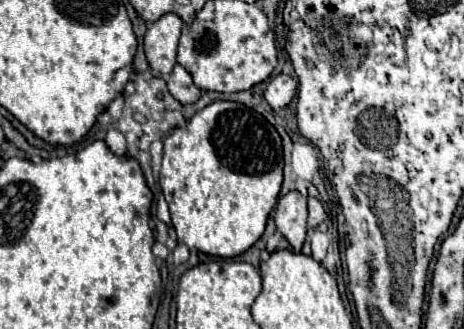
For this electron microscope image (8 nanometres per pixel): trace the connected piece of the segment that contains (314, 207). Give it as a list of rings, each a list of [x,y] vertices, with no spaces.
[[[309,198],[309,228],[319,226],[325,220],[325,210],[317,198]]]

